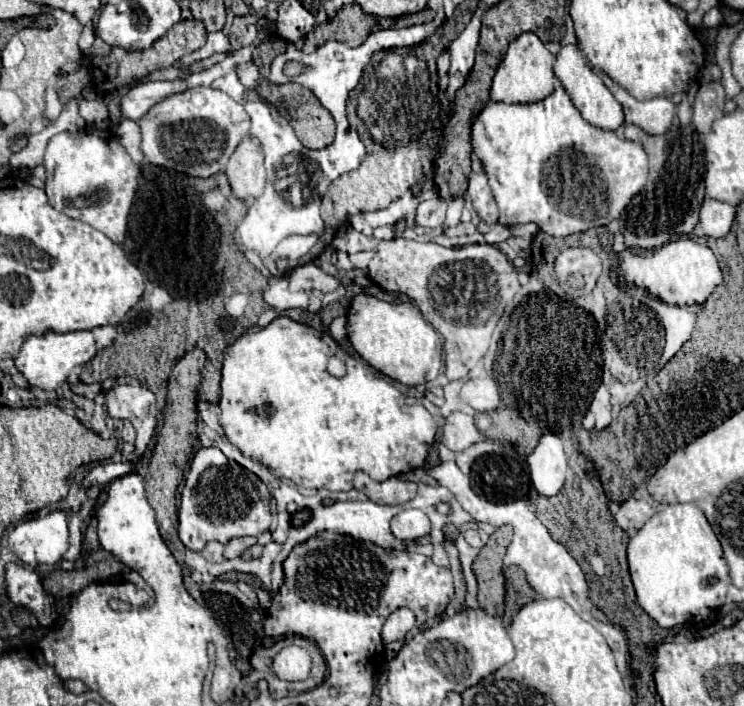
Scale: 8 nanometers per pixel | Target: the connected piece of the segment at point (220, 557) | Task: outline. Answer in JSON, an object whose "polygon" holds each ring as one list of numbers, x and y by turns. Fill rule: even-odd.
{"polygon":[[210,542,210,544,204,546,202,556,204,556,208,562,224,562,224,560,226,560,226,558,224,558,224,548,226,548,226,544,222,544,222,542]]}

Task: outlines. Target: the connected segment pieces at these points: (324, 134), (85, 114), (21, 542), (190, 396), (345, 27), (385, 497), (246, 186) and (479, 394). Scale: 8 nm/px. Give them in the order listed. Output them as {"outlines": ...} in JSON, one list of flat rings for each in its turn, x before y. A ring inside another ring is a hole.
{"outlines":[[[260,78,256,92,264,100,268,100,270,104,276,106,276,110,292,124,298,140,306,148,326,148,328,144,332,144,332,140,334,140,334,118,330,116,330,112,320,104,320,100,308,88,294,84,294,82,278,86,278,84,272,84,268,78]],[[80,98,78,108,80,108,80,116,82,116,88,124,108,118,108,110,106,110,106,104,104,104,104,102,86,102,84,98]],[[56,510,44,518,18,524,10,536,10,550,28,566,56,566,68,550,68,518]],[[194,348,186,352,178,364,174,366,170,380,168,380,168,398,166,398,166,414,164,414,164,426,160,432,160,438,156,442,156,448,152,452,152,460,148,466,148,476,146,476,146,498,150,506,156,512,156,520,176,520,178,508,176,508,176,492,180,482,184,480,184,468,190,462,194,454,194,444,198,438,198,386,200,386,200,368,204,366,206,354,200,348]],[[348,4,340,8,334,18,326,20,318,26,318,40,342,40,350,46,360,46,370,32,378,30,378,22,374,16,364,14,358,4]],[[392,476,384,482,372,480,374,486,374,500,380,504,404,504,416,496,416,484,400,480,398,476]],[[246,136,226,164,226,176,232,192,240,200,254,200,264,192,266,168,258,138]],[[474,378,464,382,460,396,478,412,496,410,500,404,500,392,494,378]]]}

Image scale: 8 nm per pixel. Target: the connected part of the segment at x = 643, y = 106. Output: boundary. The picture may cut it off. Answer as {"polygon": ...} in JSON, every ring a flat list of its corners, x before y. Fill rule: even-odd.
{"polygon":[[624,88,616,90,616,100,624,108,626,124,636,124,650,134,664,134,674,118,674,102,670,98,658,96,646,102,638,102]]}

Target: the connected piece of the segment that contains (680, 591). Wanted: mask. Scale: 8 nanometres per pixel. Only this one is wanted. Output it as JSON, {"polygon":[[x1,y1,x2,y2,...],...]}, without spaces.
{"polygon":[[672,504,658,510,630,538,628,564,638,604,660,628,704,620,726,600,728,564,712,526,696,504]]}

